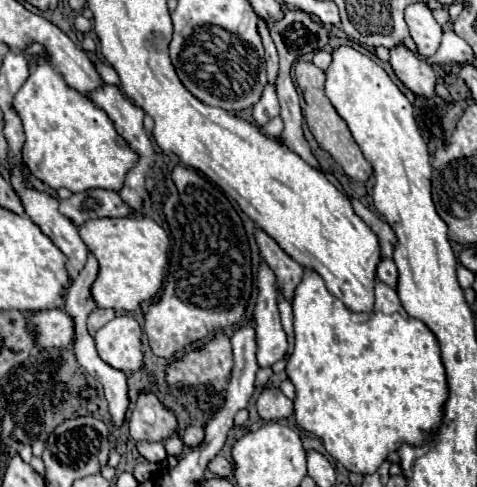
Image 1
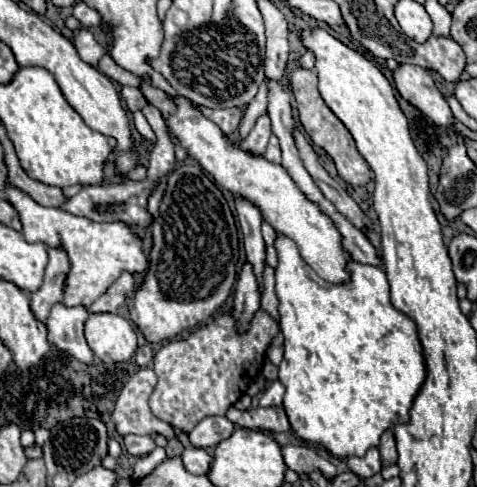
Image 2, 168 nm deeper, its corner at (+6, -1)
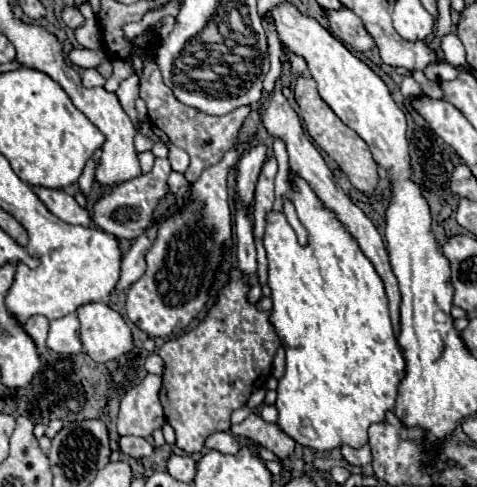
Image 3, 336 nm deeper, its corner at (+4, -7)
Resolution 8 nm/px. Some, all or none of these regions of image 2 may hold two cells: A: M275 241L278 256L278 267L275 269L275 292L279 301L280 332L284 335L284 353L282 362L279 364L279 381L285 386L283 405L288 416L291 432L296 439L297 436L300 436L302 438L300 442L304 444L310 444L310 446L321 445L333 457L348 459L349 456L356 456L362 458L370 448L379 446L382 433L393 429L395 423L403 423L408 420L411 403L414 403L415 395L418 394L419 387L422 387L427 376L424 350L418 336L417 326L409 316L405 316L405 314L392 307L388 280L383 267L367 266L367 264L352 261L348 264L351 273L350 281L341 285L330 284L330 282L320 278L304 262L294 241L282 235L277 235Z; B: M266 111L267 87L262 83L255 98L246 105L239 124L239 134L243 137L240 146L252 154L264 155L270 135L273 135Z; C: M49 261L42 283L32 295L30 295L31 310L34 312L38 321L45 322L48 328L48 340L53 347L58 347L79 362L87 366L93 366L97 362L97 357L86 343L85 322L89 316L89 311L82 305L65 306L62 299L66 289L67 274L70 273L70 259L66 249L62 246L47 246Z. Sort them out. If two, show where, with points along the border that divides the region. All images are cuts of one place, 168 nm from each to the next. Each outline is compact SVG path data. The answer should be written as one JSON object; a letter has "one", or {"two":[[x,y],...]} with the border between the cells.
{"A":"one","B":{"two":[[266,112],[262,113],[255,120],[244,137]]},"C":{"two":[[60,301],[50,309],[45,323]]}}

